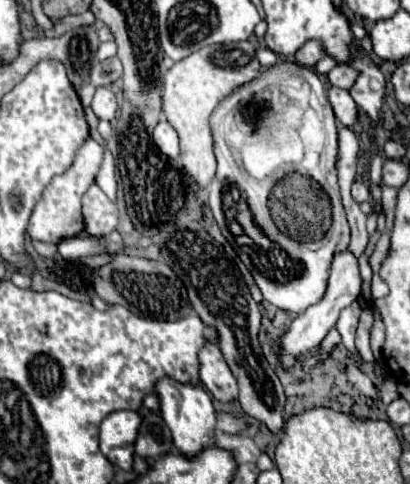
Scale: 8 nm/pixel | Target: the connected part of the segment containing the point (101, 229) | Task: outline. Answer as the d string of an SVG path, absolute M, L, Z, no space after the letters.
M91 185L83 197L83 223L89 235L109 235L119 221L117 205L97 187Z

